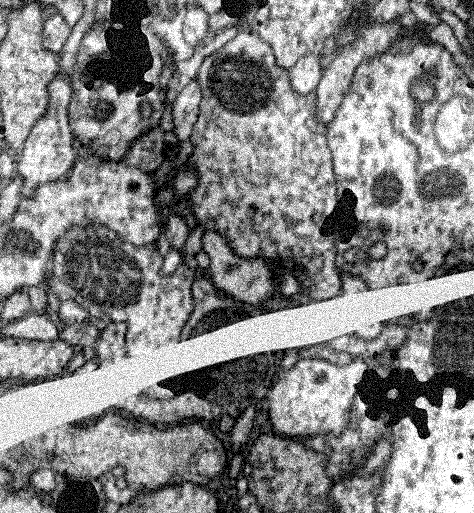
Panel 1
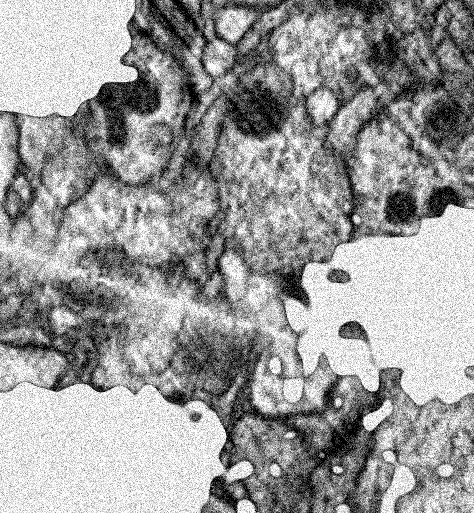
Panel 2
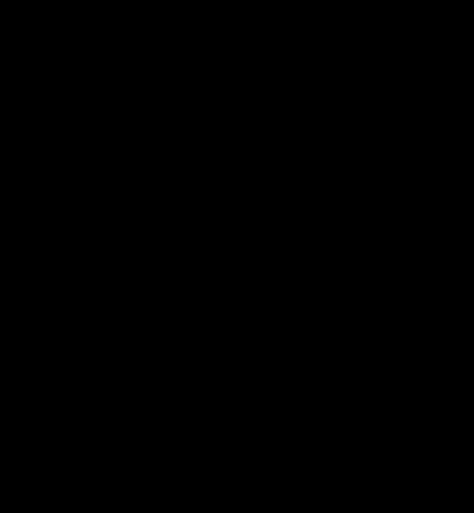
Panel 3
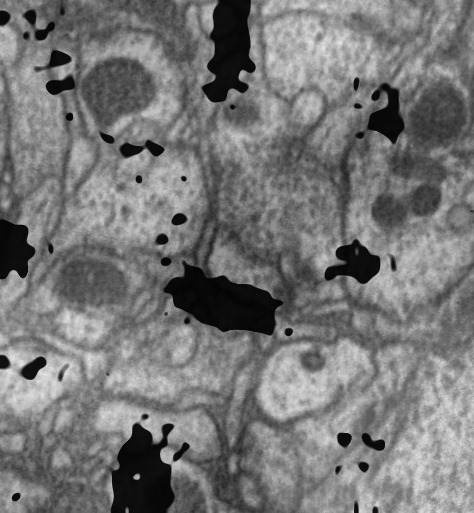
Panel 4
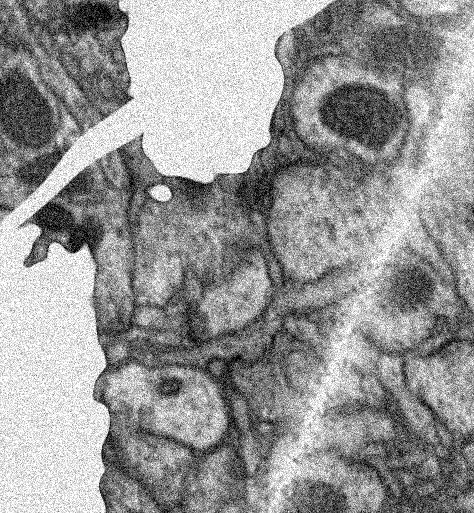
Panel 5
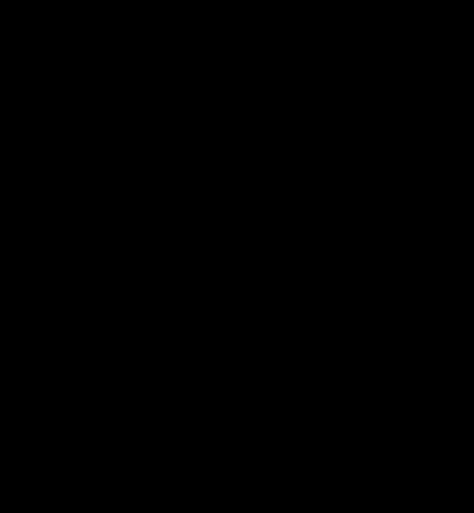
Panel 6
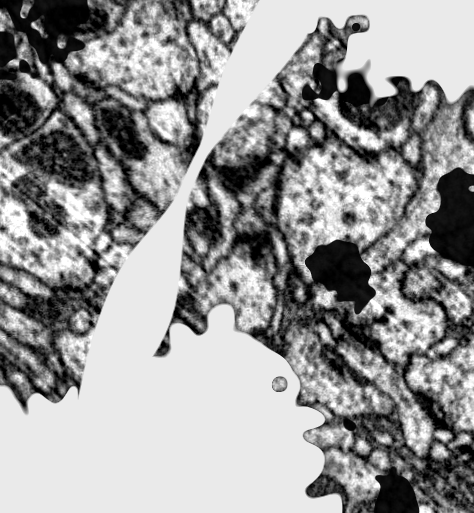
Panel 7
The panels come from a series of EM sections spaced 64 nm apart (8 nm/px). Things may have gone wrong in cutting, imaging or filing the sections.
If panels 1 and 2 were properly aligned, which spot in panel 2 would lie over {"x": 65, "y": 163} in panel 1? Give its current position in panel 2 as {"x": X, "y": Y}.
{"x": 83, "y": 186}

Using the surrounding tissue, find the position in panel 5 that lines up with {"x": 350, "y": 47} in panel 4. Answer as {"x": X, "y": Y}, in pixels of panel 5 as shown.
{"x": 108, "y": 39}

